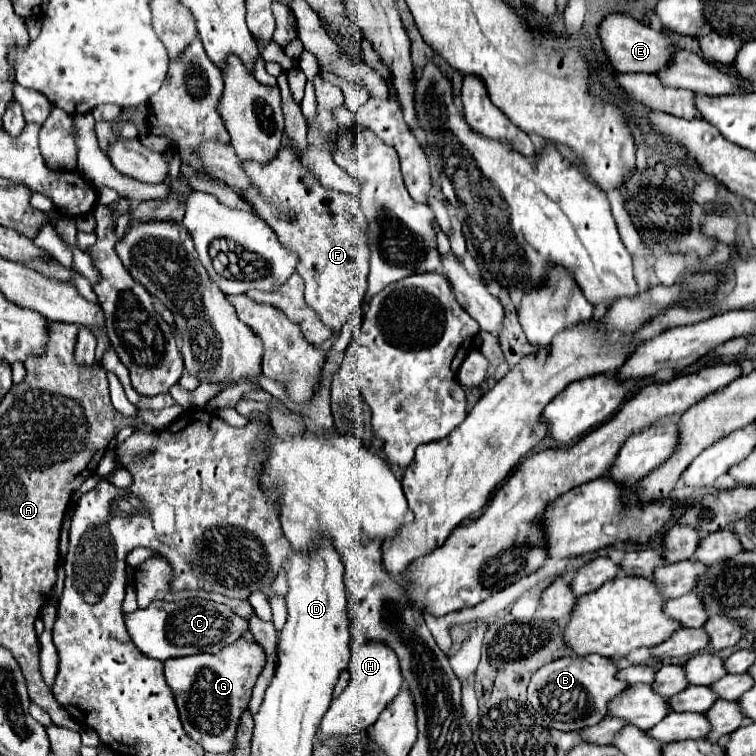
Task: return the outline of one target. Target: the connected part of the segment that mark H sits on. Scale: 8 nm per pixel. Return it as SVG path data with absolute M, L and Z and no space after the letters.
M350 642L350 662L348 662L350 680L344 692L332 700L328 712L320 722L320 736L336 736L336 734L354 734L356 728L372 726L380 712L396 698L402 690L402 670L398 668L398 656L386 648L386 644L356 644Z

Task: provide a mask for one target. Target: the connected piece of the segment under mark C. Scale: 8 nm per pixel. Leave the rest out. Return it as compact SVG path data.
M190 598L182 602L154 602L144 610L136 610L126 614L126 628L134 640L134 644L150 658L168 660L174 656L190 656L198 652L220 652L224 646L232 644L248 630L248 620L236 616L228 606Z

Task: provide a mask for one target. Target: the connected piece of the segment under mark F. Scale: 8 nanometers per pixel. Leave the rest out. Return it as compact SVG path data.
M286 144L278 150L270 164L258 164L254 160L242 160L242 170L250 176L250 188L242 190L242 198L248 206L262 218L274 232L278 232L278 240L292 252L298 254L298 274L306 282L306 302L312 310L318 312L320 320L332 330L340 330L354 308L362 302L366 294L366 278L370 270L370 248L366 240L366 216L358 208L358 198L352 194L344 194L338 190L324 188L310 170L300 162L294 146Z

